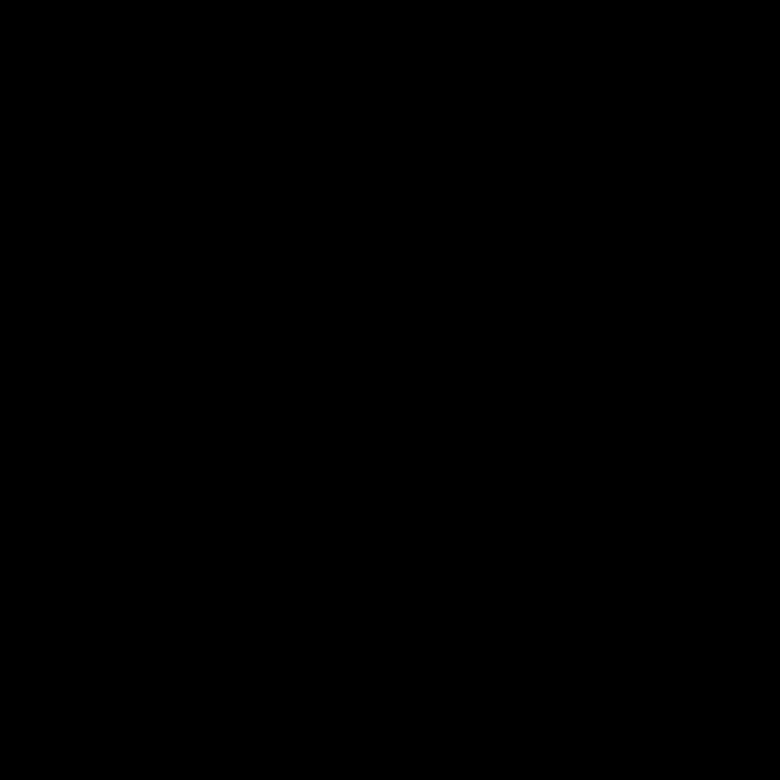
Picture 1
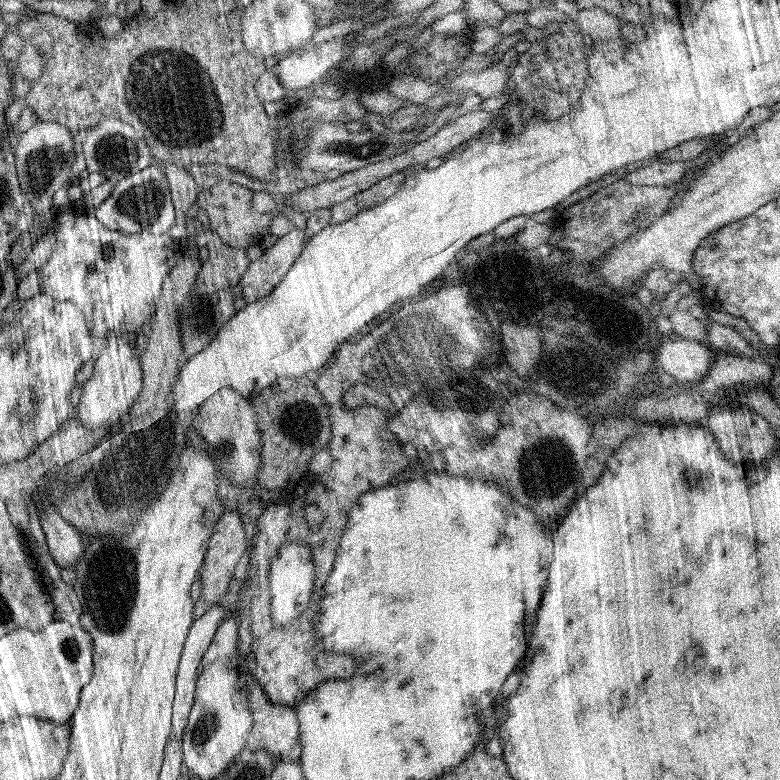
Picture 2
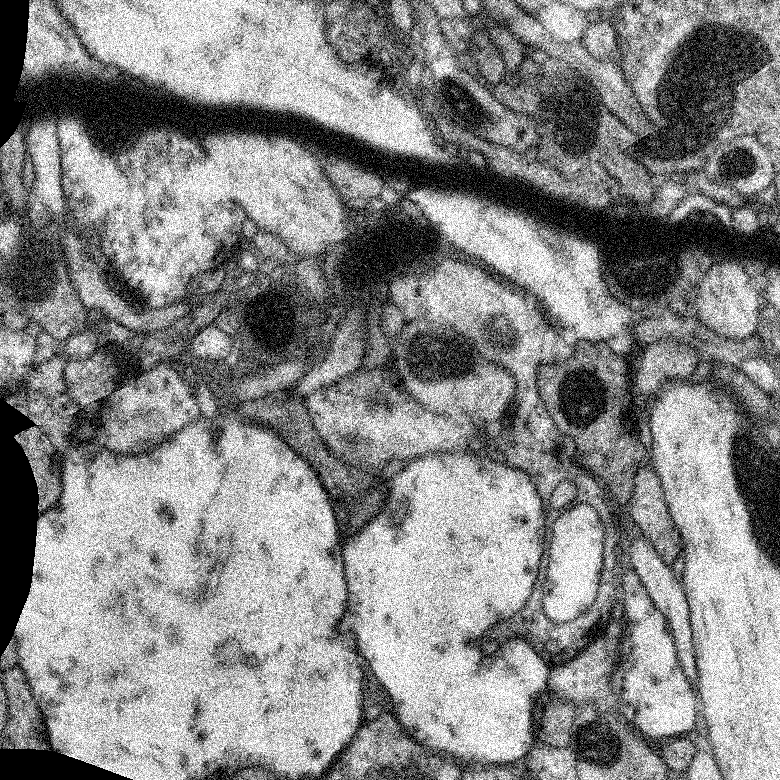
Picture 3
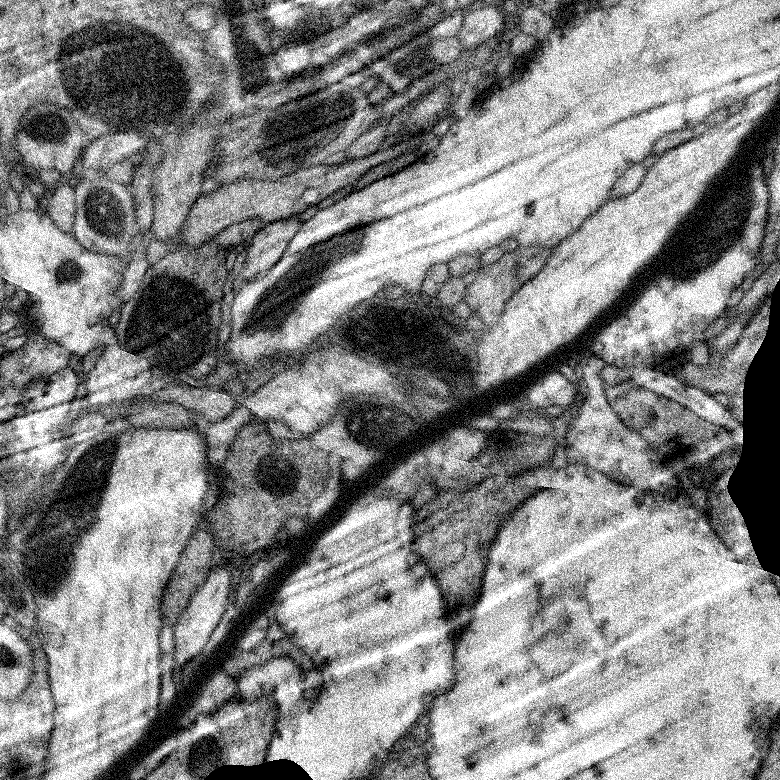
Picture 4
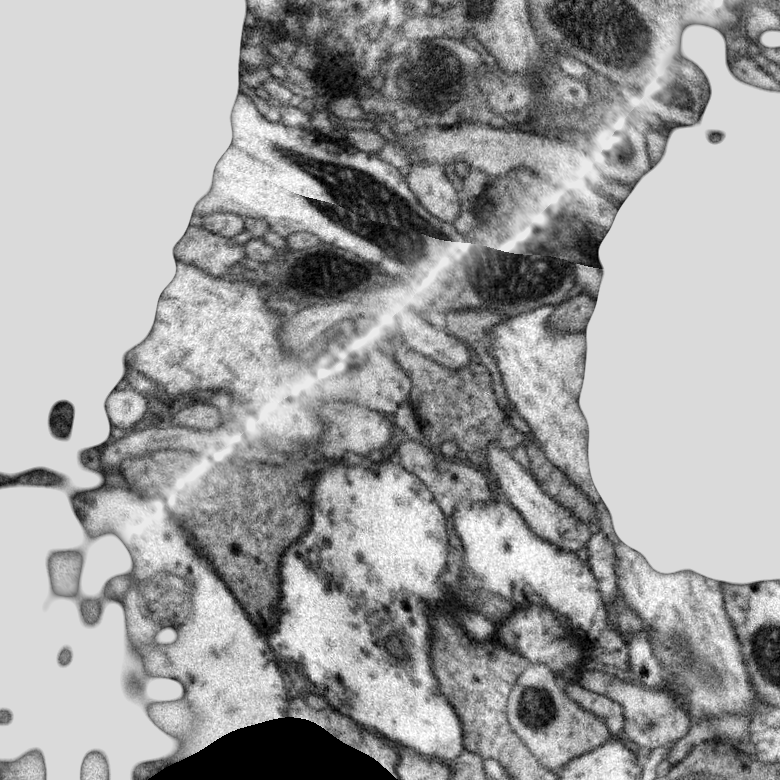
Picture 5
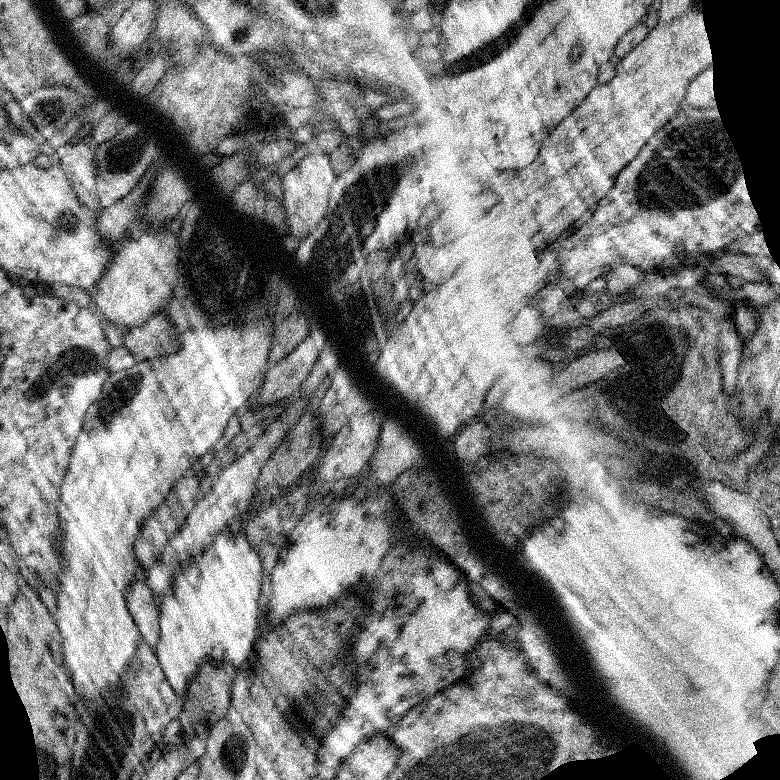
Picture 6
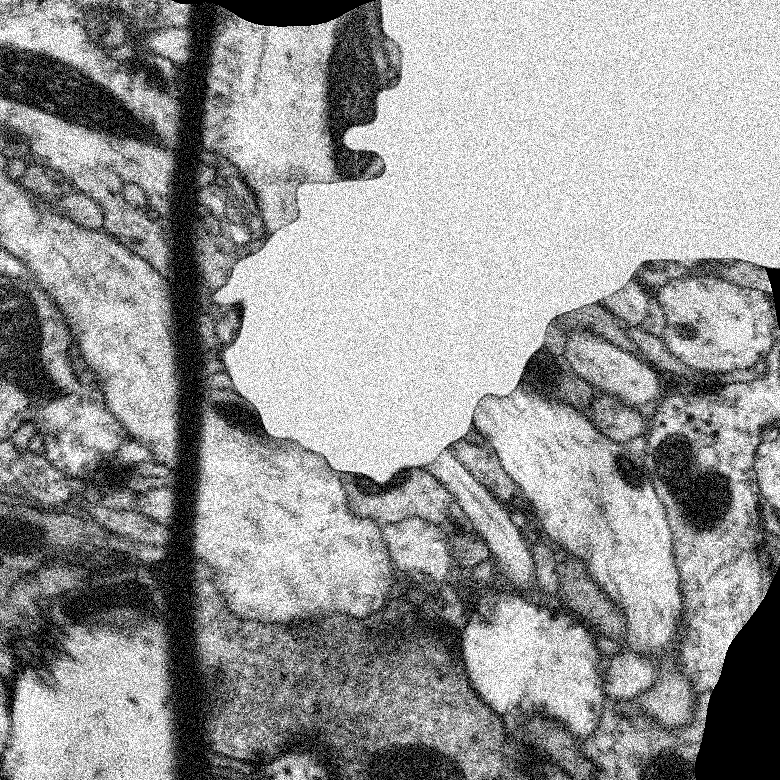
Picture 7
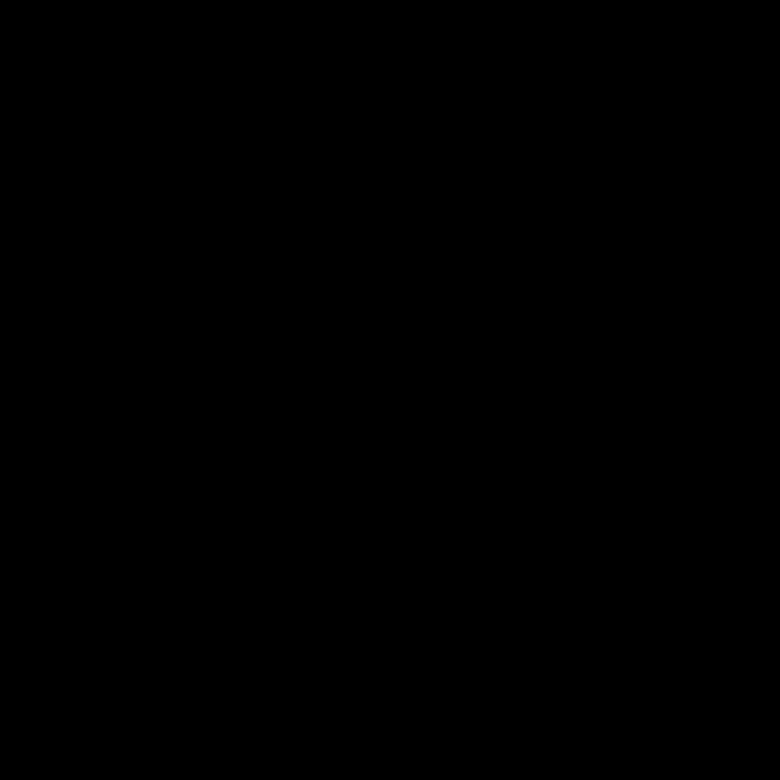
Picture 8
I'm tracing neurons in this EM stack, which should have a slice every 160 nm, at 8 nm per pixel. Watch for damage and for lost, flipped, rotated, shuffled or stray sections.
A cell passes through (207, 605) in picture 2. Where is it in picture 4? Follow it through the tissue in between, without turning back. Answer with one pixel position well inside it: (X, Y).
(194, 569)

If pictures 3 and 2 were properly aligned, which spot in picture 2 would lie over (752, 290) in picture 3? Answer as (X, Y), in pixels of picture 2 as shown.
(85, 351)

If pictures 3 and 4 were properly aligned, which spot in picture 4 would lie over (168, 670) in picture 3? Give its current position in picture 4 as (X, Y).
(638, 721)

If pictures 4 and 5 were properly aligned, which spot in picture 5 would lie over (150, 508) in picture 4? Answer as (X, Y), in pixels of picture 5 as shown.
(569, 430)

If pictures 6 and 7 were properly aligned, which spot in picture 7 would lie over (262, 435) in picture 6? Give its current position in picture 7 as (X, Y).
(497, 519)

